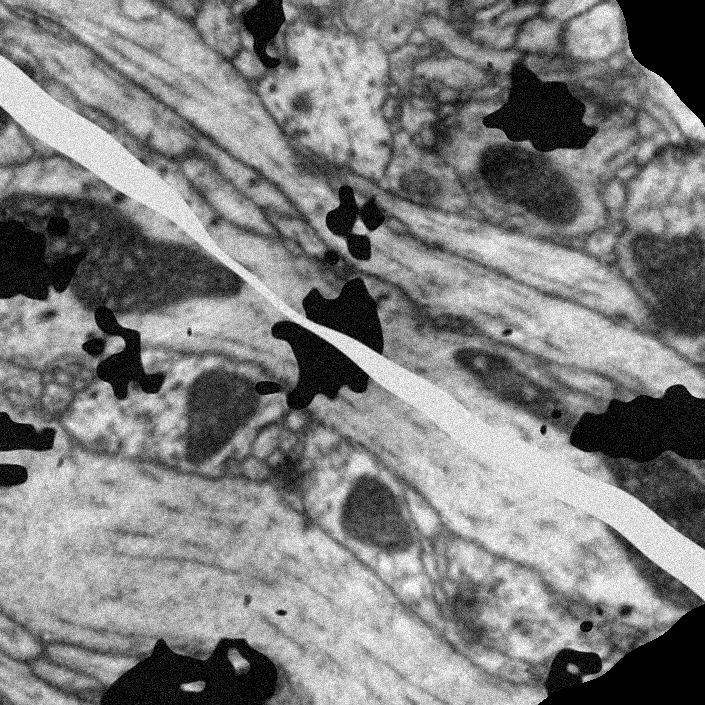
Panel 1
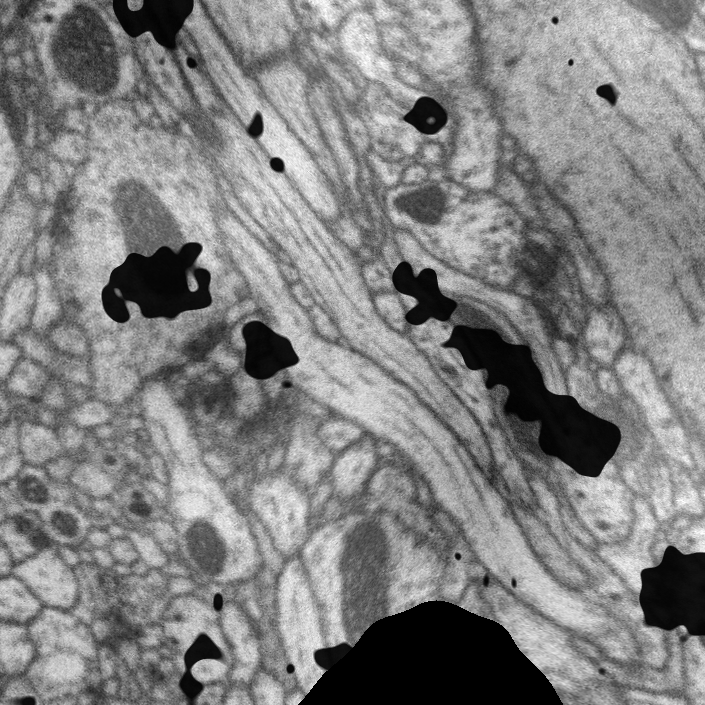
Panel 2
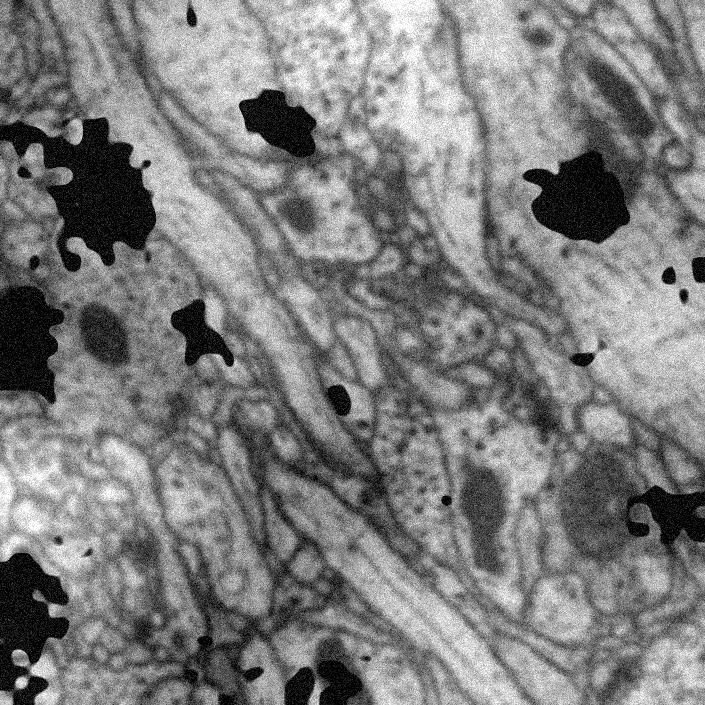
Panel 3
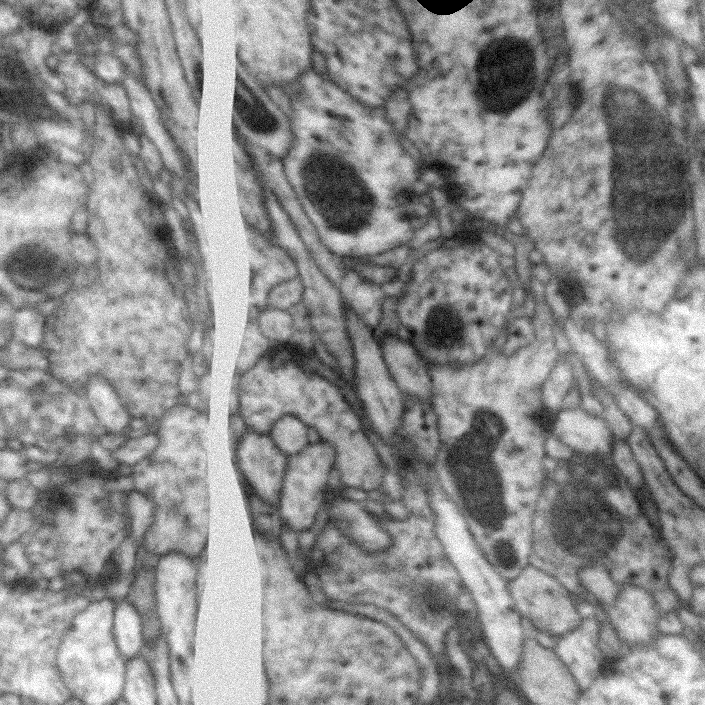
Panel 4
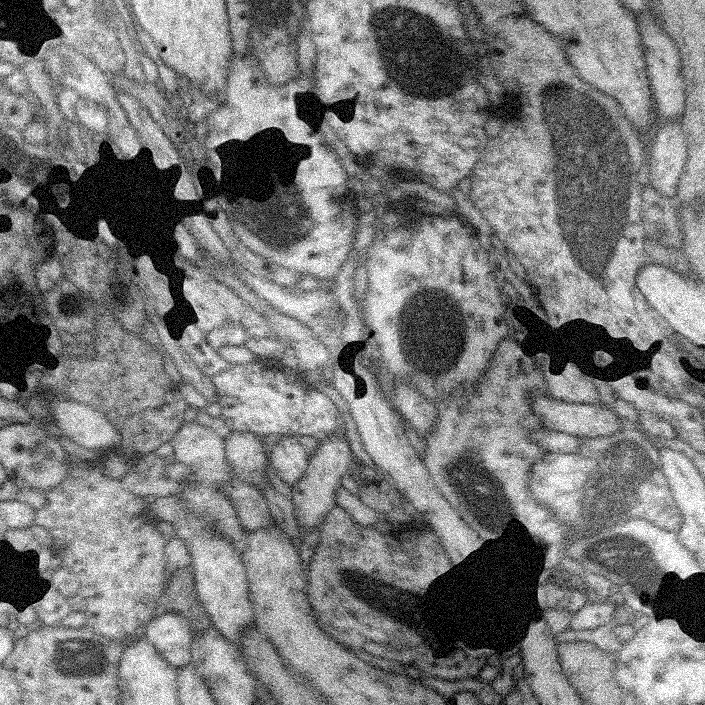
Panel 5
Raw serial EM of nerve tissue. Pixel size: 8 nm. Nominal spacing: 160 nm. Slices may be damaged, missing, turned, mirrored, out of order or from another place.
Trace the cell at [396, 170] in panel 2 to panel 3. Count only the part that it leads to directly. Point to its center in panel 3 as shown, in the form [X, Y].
[319, 214]

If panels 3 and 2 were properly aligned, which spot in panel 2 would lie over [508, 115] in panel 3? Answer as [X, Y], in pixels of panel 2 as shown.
[540, 43]

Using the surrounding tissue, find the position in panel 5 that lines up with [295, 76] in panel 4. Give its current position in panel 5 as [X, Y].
[233, 96]

